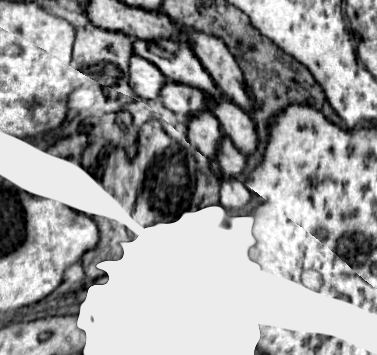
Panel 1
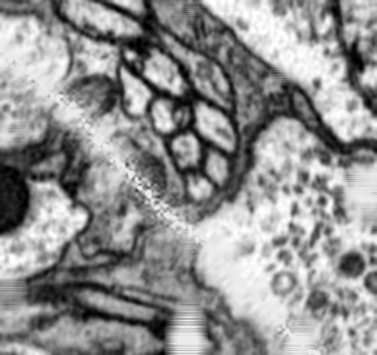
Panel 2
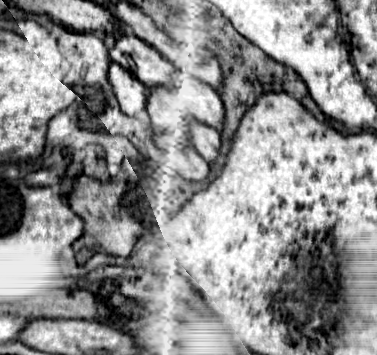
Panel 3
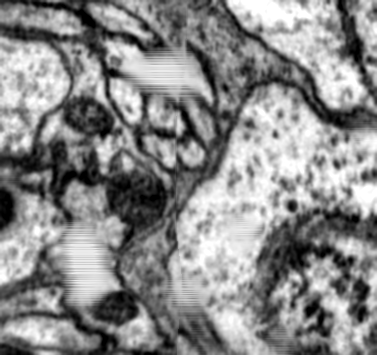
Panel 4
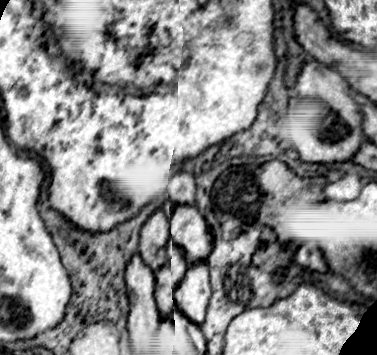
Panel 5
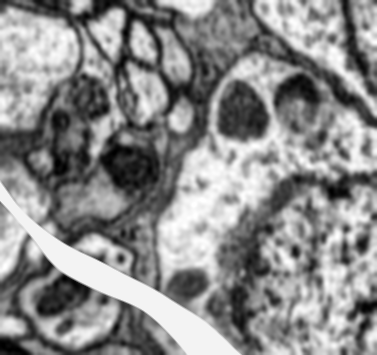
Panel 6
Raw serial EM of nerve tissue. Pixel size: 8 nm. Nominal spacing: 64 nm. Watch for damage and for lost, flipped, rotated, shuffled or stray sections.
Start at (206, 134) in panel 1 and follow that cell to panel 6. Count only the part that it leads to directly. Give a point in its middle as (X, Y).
(153, 97)

